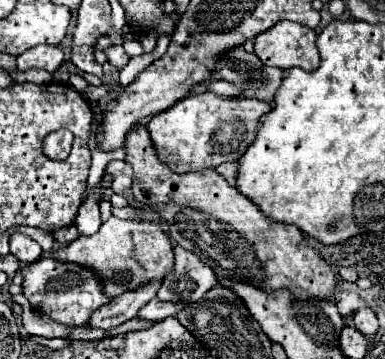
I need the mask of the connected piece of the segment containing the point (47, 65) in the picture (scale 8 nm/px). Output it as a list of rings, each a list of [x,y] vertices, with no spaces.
[[[34,46],[30,52],[24,52],[22,56],[16,58],[18,60],[18,70],[26,72],[30,68],[36,70],[46,70],[46,72],[56,72],[64,60],[64,52],[58,46]]]

